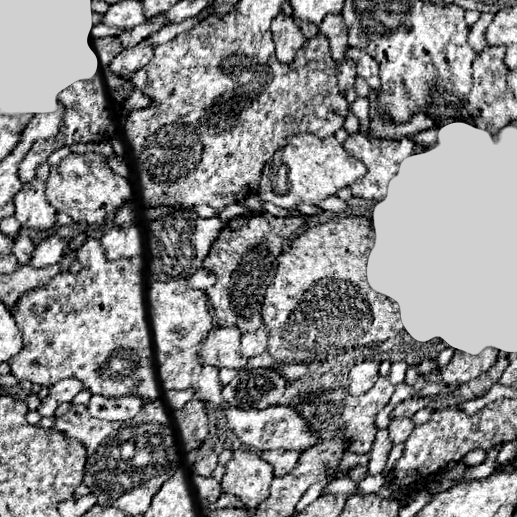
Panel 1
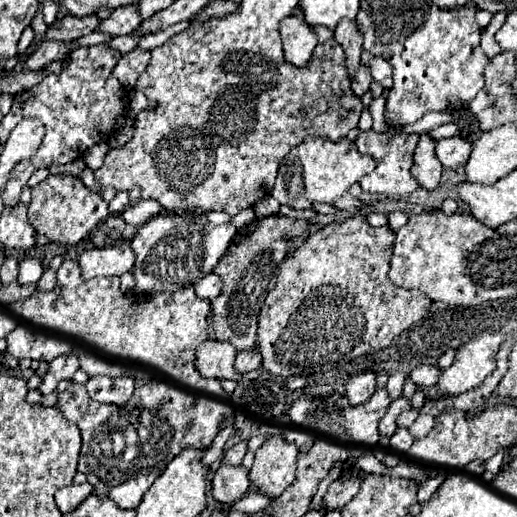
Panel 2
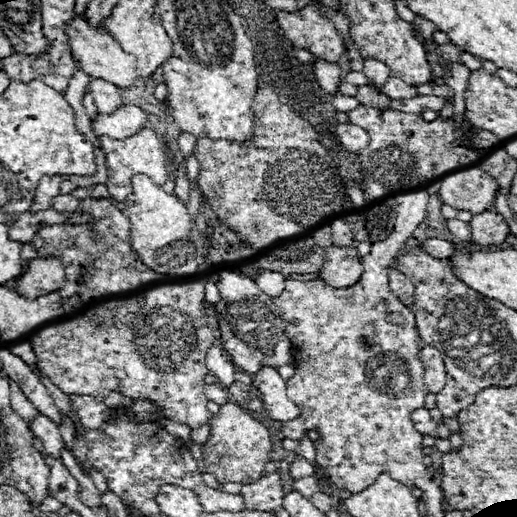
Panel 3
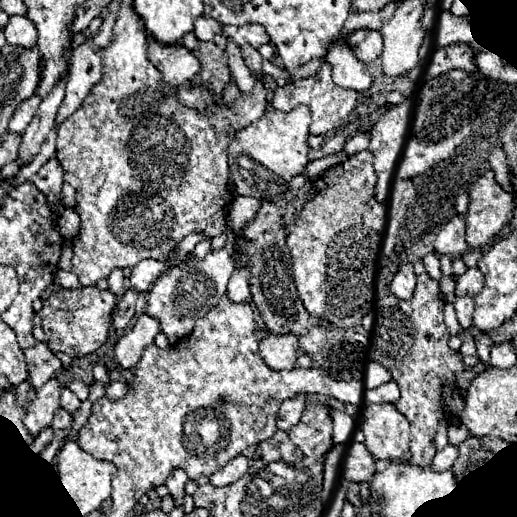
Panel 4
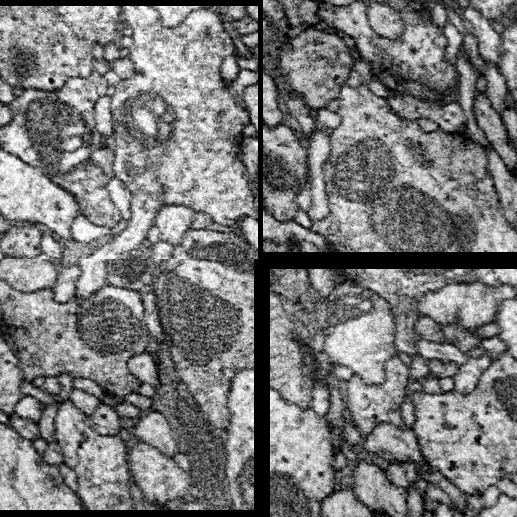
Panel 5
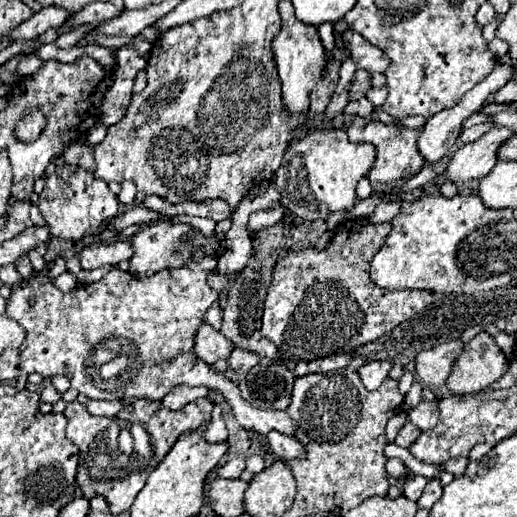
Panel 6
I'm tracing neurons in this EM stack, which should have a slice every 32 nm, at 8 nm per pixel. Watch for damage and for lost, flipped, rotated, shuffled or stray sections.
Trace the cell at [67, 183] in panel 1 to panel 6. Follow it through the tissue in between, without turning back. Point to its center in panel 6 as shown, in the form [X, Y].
[74, 205]

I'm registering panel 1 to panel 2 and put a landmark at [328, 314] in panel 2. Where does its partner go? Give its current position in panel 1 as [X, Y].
[335, 304]

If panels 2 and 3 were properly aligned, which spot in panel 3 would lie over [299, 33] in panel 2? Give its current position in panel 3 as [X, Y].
[30, 277]

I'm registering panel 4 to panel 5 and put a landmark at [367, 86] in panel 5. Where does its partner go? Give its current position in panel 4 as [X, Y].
[67, 266]

